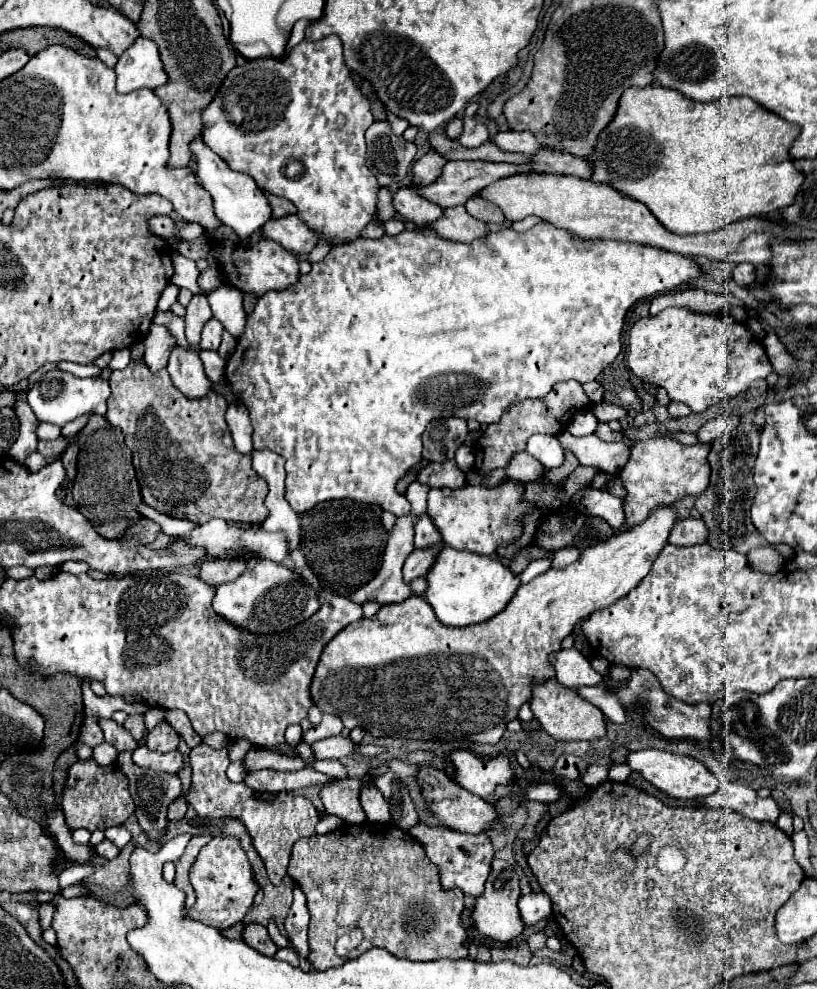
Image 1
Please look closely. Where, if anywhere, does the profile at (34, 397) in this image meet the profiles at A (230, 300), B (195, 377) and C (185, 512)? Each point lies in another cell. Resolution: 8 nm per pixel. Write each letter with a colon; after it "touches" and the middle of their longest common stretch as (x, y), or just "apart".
A: apart
B: apart
C: touches (109, 397)

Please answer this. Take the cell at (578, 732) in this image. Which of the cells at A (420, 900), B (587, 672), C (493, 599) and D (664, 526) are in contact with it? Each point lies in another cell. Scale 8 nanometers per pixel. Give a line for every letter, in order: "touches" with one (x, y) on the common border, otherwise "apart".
A: apart
B: touches (563, 685)
C: apart
D: touches (537, 680)

